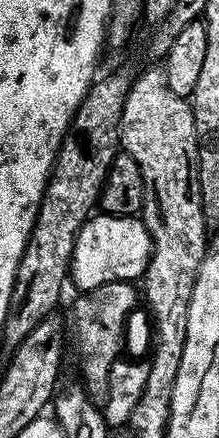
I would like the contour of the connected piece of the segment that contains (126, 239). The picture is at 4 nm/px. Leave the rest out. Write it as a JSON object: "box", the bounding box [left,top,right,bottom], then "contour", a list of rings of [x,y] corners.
{"box":[69,214,150,292],"contour":[[[94,214],[84,222],[76,238],[70,259],[69,279],[82,292],[104,286],[104,282],[113,280],[134,282],[145,277],[149,261],[150,235],[138,216]]]}

